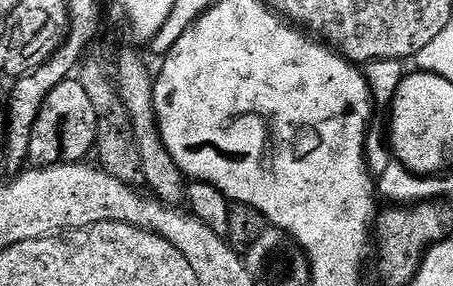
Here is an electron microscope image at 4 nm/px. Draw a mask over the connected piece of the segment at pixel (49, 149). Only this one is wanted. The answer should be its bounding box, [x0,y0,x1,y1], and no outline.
[28,79,97,167]

